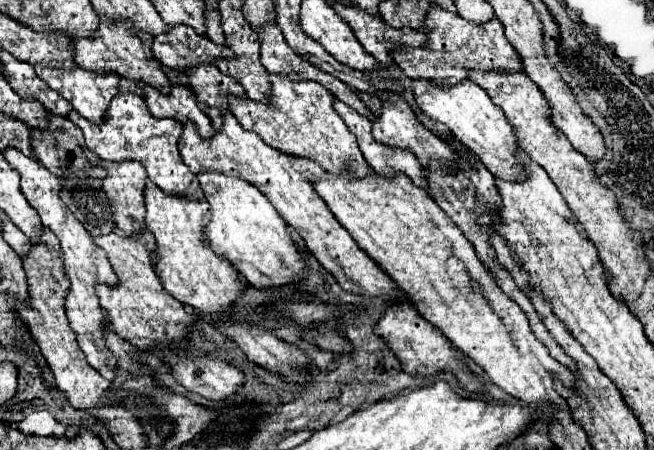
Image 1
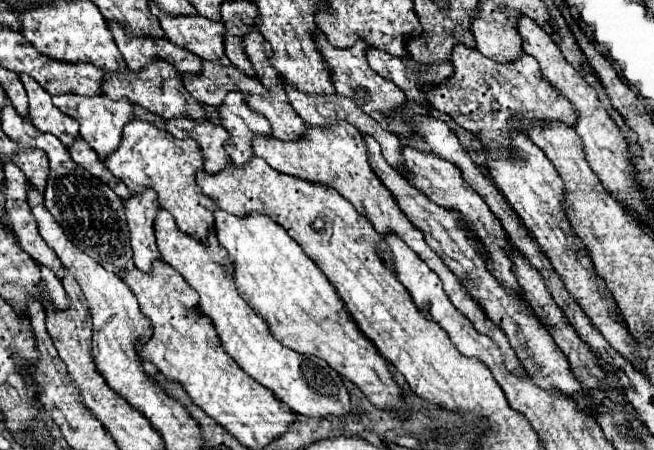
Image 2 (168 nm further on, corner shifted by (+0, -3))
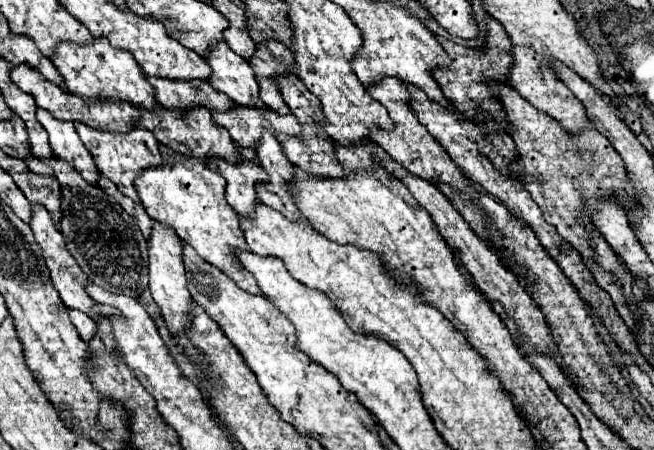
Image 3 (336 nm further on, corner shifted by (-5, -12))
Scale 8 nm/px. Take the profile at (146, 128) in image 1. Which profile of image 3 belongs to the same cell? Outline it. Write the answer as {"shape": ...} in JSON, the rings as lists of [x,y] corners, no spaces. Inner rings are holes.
{"shape":[[[182,156],[174,162],[162,162],[154,168],[144,168],[134,182],[140,202],[150,218],[170,224],[180,240],[190,244],[206,262],[230,276],[242,290],[260,294],[254,276],[246,272],[236,258],[236,248],[246,248],[246,240],[240,230],[238,214],[230,208],[230,204],[226,204],[224,186],[226,180],[218,176],[218,172],[208,170],[202,160],[192,156]]]}

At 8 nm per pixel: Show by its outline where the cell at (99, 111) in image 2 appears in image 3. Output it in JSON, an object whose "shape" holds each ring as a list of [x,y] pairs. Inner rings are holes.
{"shape":[[[74,122],[74,128],[78,132],[78,136],[82,138],[84,146],[90,148],[90,154],[98,166],[98,170],[114,180],[114,184],[120,188],[122,194],[126,194],[128,198],[132,198],[134,202],[138,202],[136,190],[134,190],[134,178],[138,176],[140,170],[148,168],[148,166],[158,166],[162,162],[160,152],[158,152],[158,142],[154,138],[154,134],[146,128],[132,128],[126,134],[122,132],[106,132],[100,128],[90,128],[86,124],[78,124]]]}

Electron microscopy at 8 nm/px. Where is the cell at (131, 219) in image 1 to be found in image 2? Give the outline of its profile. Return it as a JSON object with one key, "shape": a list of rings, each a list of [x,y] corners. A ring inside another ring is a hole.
{"shape":[[[143,191],[141,195],[133,195],[125,201],[125,213],[131,231],[131,247],[135,267],[149,273],[153,261],[161,259],[161,253],[155,243],[153,223],[159,211],[159,201],[155,191]]]}

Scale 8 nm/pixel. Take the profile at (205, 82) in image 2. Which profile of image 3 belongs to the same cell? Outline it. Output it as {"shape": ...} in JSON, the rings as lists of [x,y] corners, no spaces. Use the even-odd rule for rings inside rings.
{"shape":[[[234,104],[230,112],[212,112],[212,120],[224,126],[232,140],[236,140],[244,148],[256,148],[262,130],[270,130],[272,134],[290,134],[300,136],[300,124],[292,114],[278,114],[270,108],[242,108]]]}

